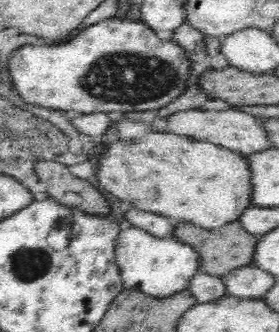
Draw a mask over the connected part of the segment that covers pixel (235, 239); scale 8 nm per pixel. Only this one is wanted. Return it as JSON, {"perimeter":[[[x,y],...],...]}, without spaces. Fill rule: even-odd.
{"perimeter":[[[175,221],[173,222],[173,230],[169,237],[193,247],[200,255],[199,271],[216,276],[223,276],[225,273],[236,270],[239,267],[251,265],[254,246],[258,240],[258,237],[246,231],[238,221],[226,223],[225,226],[213,230],[196,227],[191,223]]]}

